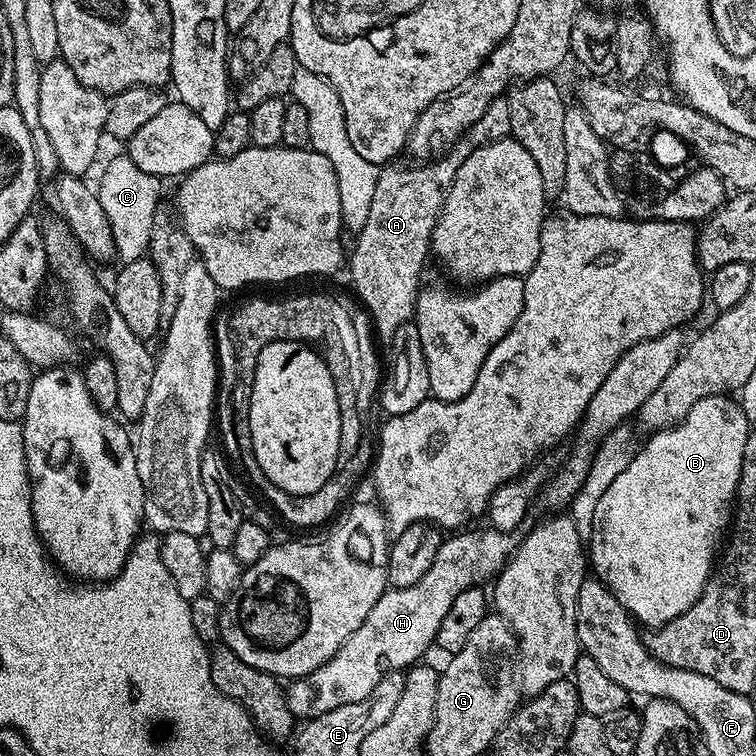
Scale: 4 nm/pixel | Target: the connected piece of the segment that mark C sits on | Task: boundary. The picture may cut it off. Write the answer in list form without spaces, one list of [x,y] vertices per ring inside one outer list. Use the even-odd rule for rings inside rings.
[[[127,155],[114,157],[104,168],[98,184],[96,196],[106,213],[111,228],[117,257],[123,263],[139,260],[148,249],[150,230],[159,209],[158,202],[162,194],[161,177],[146,174],[135,167]]]

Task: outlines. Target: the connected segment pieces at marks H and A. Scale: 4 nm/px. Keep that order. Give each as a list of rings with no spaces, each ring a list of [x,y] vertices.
[[[484,526],[481,532],[468,531],[472,530],[460,530],[445,538],[442,546],[438,546],[438,555],[433,565],[430,570],[426,570],[421,580],[405,588],[389,587],[382,598],[374,602],[374,610],[366,614],[366,622],[362,622],[362,626],[358,626],[358,630],[354,630],[354,634],[342,642],[340,649],[329,660],[318,666],[318,670],[300,676],[287,685],[286,695],[293,717],[301,721],[312,720],[318,714],[326,714],[326,710],[338,710],[338,706],[346,706],[346,702],[360,702],[366,698],[366,694],[370,694],[370,690],[374,690],[374,686],[378,686],[378,682],[382,682],[382,678],[386,678],[386,674],[404,672],[427,657],[424,655],[428,647],[431,649],[435,645],[438,626],[442,626],[446,610],[454,606],[454,598],[458,598],[458,594],[467,588],[487,585],[502,571],[516,551],[518,540],[511,532],[500,532],[491,526]]]
[[[462,138],[439,158],[408,162],[412,164],[392,162],[380,168],[378,186],[374,186],[374,198],[370,201],[370,215],[366,217],[366,226],[355,233],[356,249],[353,252],[351,249],[346,268],[352,271],[356,300],[371,316],[375,335],[384,342],[394,338],[398,326],[413,319],[416,295],[422,287],[420,271],[424,259],[430,256],[432,231],[454,182],[454,174],[472,149],[473,145]]]

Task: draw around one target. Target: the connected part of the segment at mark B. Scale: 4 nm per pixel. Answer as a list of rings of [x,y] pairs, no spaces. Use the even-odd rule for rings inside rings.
[[[731,395],[702,398],[702,402],[694,402],[690,414],[686,414],[681,424],[651,433],[645,439],[648,441],[644,449],[633,455],[630,466],[614,478],[598,501],[598,507],[594,509],[592,538],[586,544],[591,571],[592,568],[596,571],[593,572],[595,579],[604,581],[629,616],[645,629],[661,628],[690,610],[707,586],[722,537],[734,516],[736,487],[740,484],[749,431],[748,415]]]

